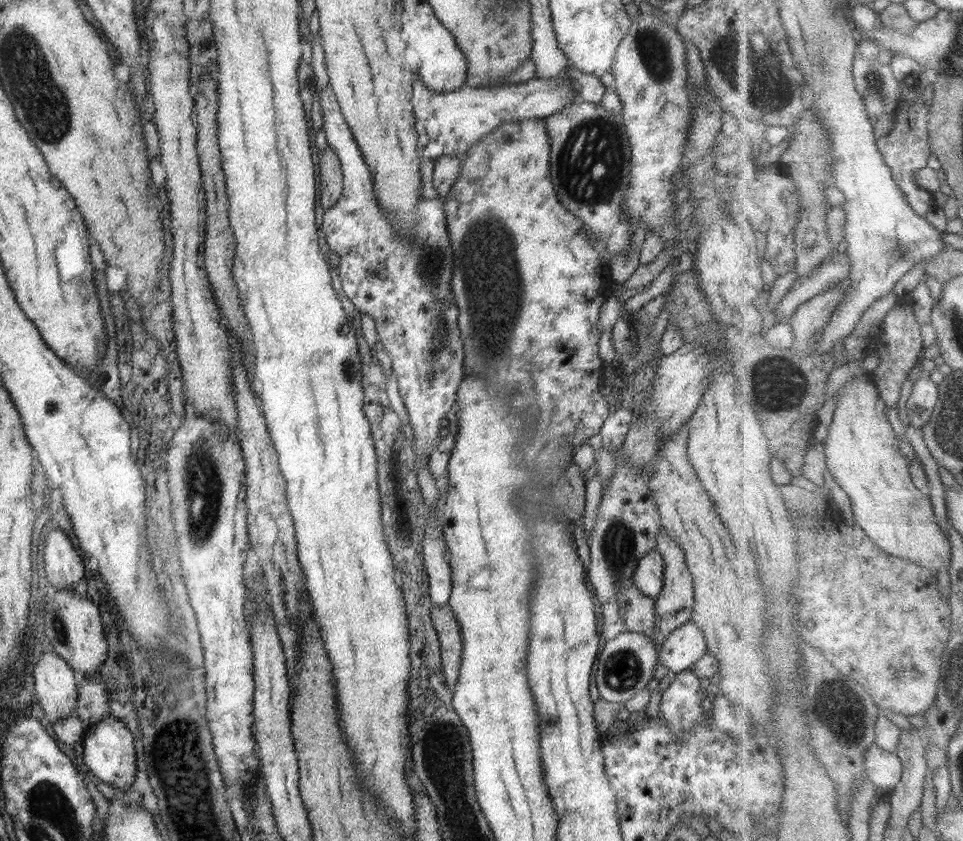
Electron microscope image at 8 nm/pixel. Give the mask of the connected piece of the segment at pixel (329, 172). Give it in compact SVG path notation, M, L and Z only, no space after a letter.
M330 145L320 151L320 182L318 194L324 210L336 206L343 192L343 176L340 160Z

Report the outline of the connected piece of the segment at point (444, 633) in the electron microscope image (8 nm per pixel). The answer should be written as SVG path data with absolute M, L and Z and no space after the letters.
M432 607L431 621L441 647L441 668L448 688L454 689L462 660L462 634L450 607Z

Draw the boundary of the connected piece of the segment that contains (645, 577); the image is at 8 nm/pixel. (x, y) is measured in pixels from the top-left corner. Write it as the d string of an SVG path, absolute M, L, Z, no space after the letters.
M652 550L642 556L631 576L633 583L654 600L663 587L664 565L663 556L657 550Z

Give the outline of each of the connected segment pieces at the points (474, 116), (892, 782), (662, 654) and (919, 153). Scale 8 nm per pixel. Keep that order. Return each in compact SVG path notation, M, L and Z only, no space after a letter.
M537 76L527 82L490 87L473 86L468 83L452 92L430 90L420 77L416 77L411 92L411 103L417 130L417 152L422 159L436 160L442 156L450 156L462 160L470 146L503 122L552 116L558 108L568 105L575 95L577 98L572 85Z
M876 743L867 754L867 771L876 787L895 790L904 778L904 763L898 753Z
M691 620L668 634L659 650L659 660L673 673L692 669L708 653L704 633Z
M904 100L903 107L895 115L894 127L888 135L879 138L880 150L883 150L884 157L887 158L888 165L892 166L892 171L896 176L896 181L900 182L900 189L908 194L908 201L920 216L928 216L930 210L937 209L936 196L934 192L929 192L918 184L918 171L928 167L928 160L932 158L933 148L929 136L929 120L932 107L926 106L926 102L918 100Z

